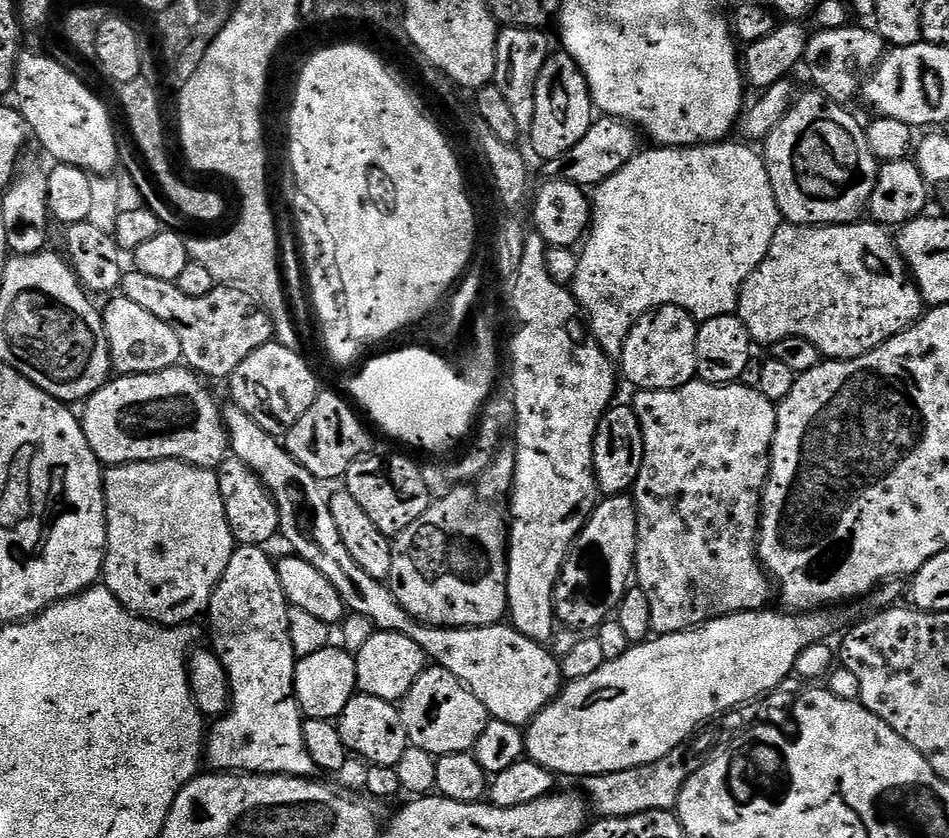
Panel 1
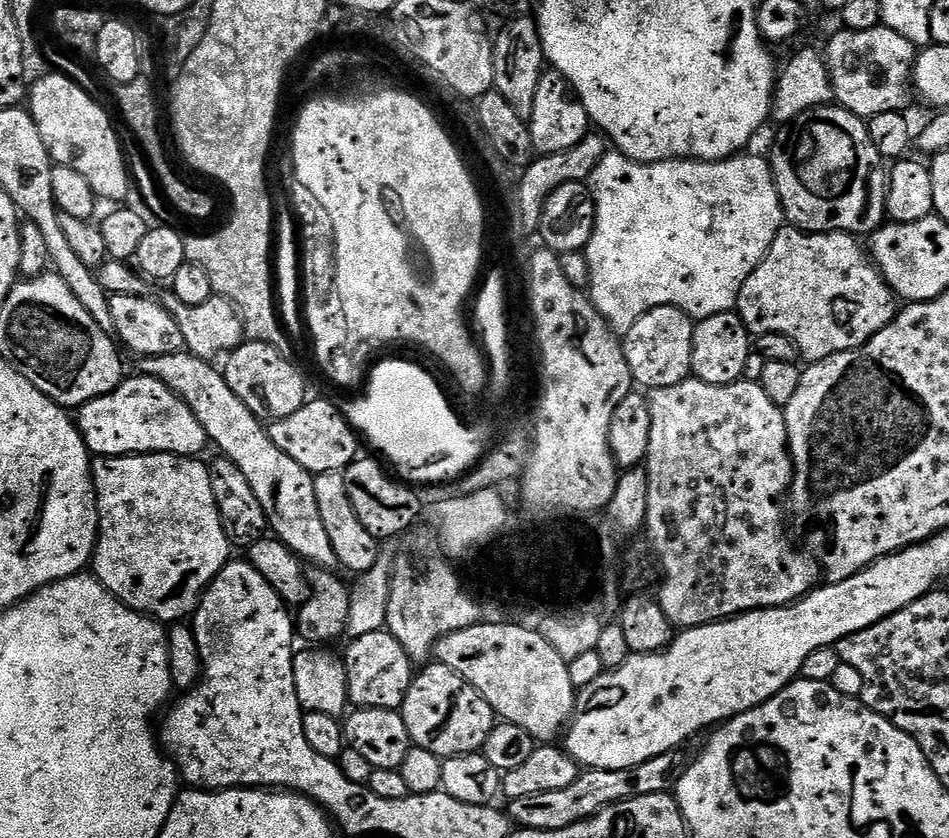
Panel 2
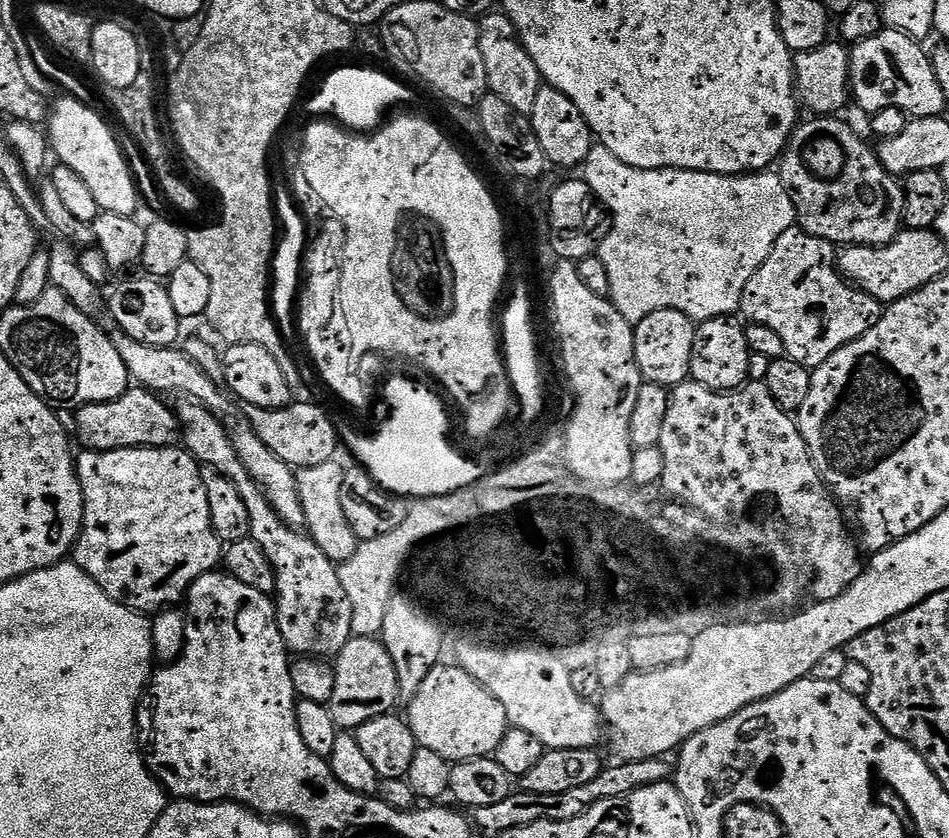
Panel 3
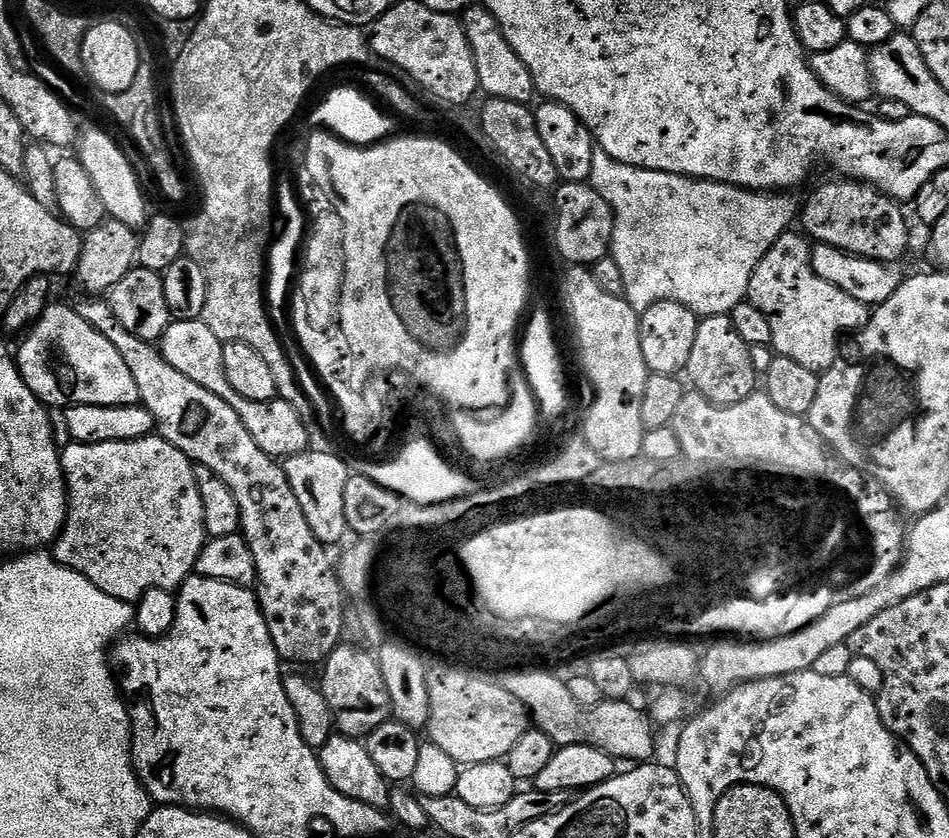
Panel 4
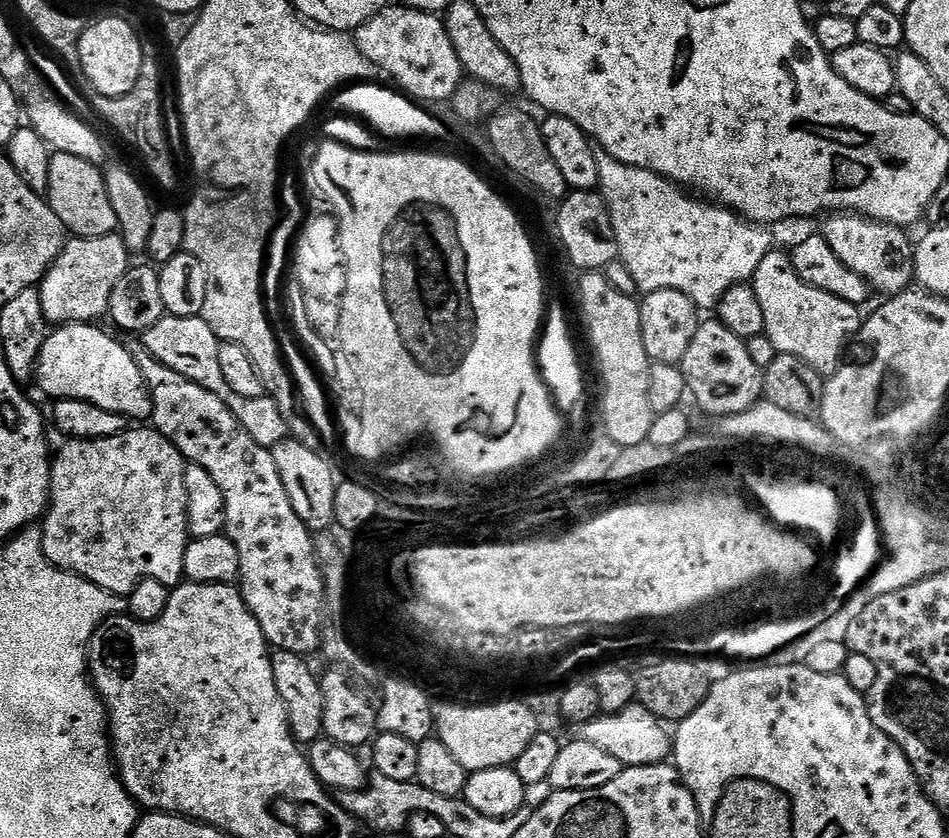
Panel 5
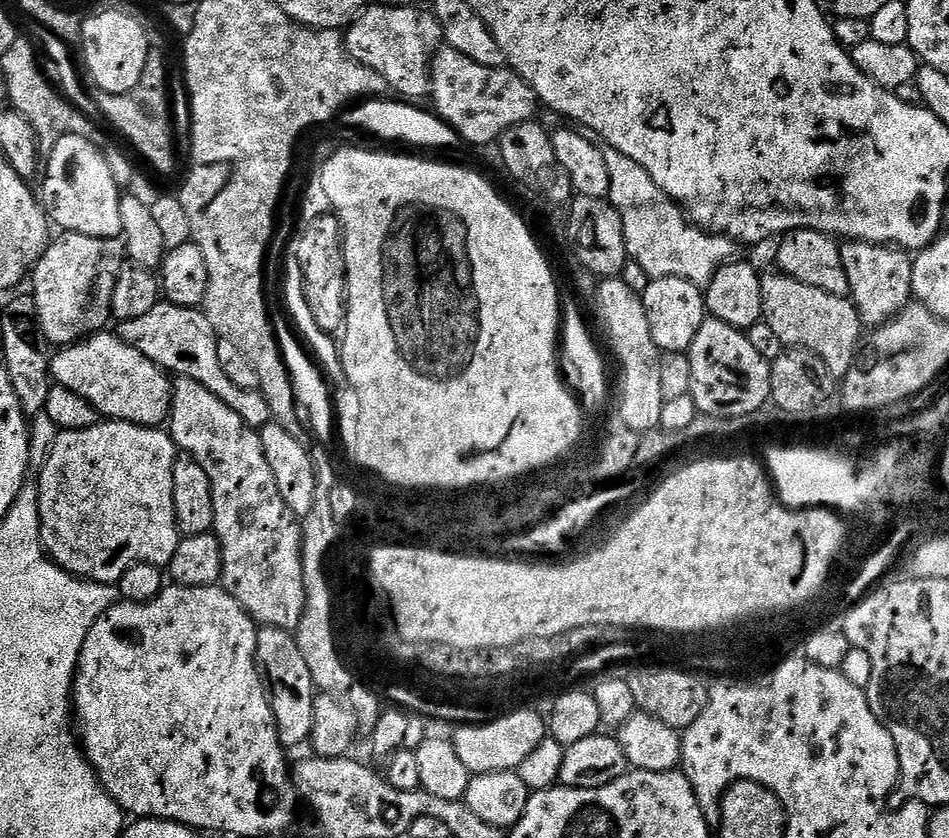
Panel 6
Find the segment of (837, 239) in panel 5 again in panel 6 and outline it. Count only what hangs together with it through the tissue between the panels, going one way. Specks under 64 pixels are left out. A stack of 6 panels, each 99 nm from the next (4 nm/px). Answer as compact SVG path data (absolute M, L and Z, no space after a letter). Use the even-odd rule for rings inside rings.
M850 240L840 244L840 253L842 266L846 266L850 299L865 329L882 327L908 307L913 299L913 257L905 249L886 244L867 244L864 240Z

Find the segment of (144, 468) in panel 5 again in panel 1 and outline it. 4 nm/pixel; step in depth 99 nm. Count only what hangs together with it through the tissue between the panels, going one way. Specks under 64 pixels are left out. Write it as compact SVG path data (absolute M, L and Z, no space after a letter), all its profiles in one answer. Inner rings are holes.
M143 460L133 464L118 464L109 467L104 473L104 509L108 527L108 545L104 551L102 584L117 596L120 605L144 620L165 626L184 626L192 622L188 620L194 619L199 612L200 615L207 613L212 591L215 590L222 574L226 574L226 566L230 566L232 553L238 547L230 530L230 522L226 522L226 506L222 506L222 490L218 490L218 478L215 471L187 464L184 460Z

